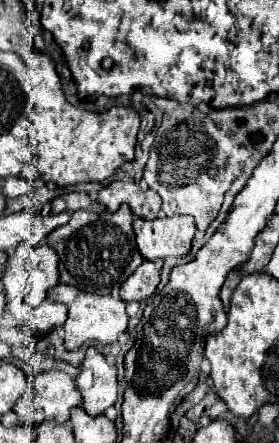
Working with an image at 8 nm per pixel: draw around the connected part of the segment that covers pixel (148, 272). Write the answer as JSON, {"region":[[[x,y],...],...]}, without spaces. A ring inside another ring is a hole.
{"region":[[[143,261],[141,267],[135,269],[135,273],[121,285],[119,295],[123,301],[143,301],[155,293],[159,285],[159,271],[151,261]]]}

